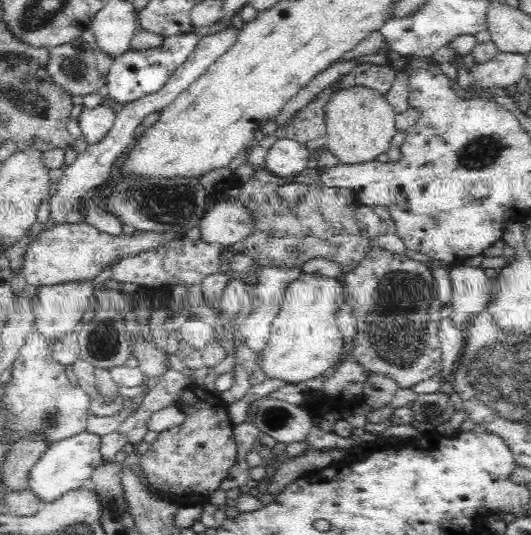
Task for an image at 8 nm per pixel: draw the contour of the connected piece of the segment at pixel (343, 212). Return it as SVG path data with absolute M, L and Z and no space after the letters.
M262 167L256 170L246 183L240 183L242 192L238 199L253 215L255 220L254 230L243 241L224 247L220 257L220 273L226 275L229 280L239 280L248 283L248 285L253 285L256 281L256 274L244 275L236 273L230 270L230 266L228 266L228 259L234 255L240 255L240 253L250 255L257 262L257 265L262 265L263 267L302 267L310 259L324 256L342 266L343 278L346 273L350 273L352 269L358 267L360 261L366 257L366 253L372 249L371 242L360 232L358 221L354 218L354 211L358 209L358 201L356 201L352 190L328 188L320 184L317 179L318 171L318 168L307 170L304 172L306 177L298 177L298 181L306 181L309 191L306 193L306 197L302 197L302 201L298 201L298 206L291 209L283 202L277 191L282 189L282 186L286 185L288 181L294 181L294 176L276 176L272 173L267 173L266 167Z

